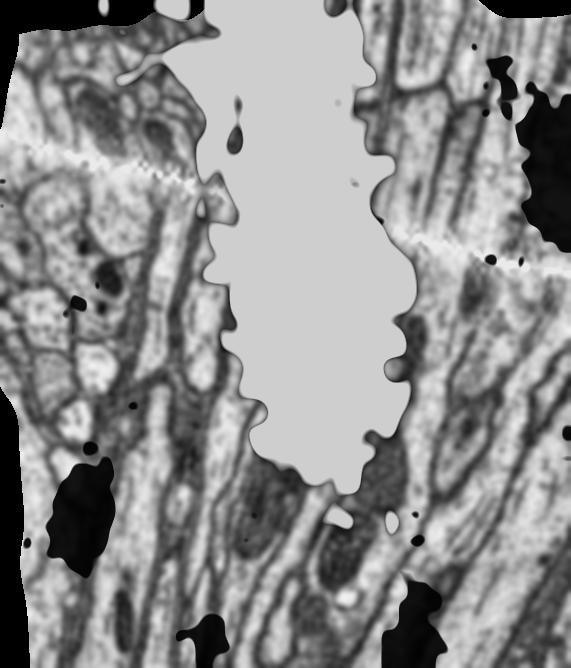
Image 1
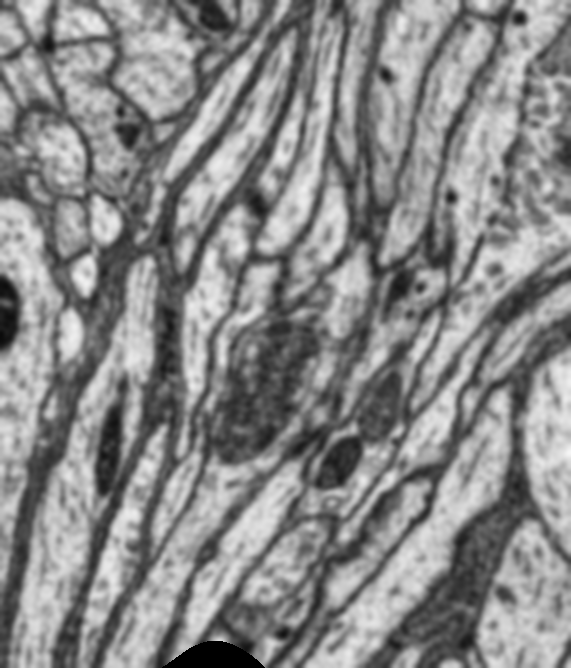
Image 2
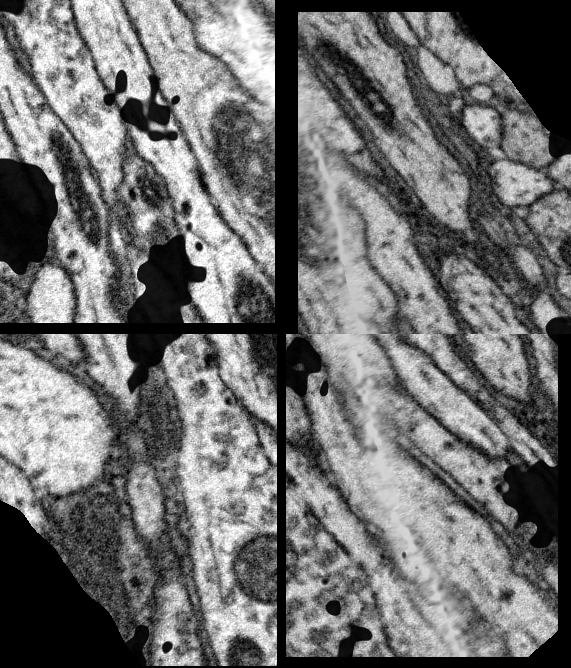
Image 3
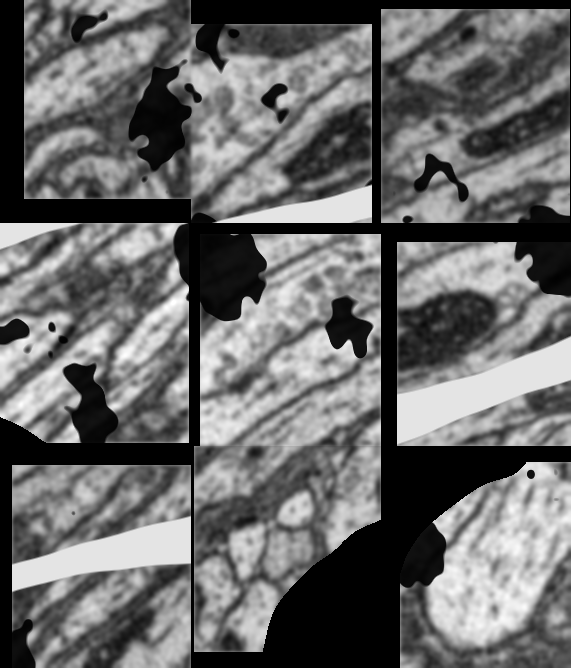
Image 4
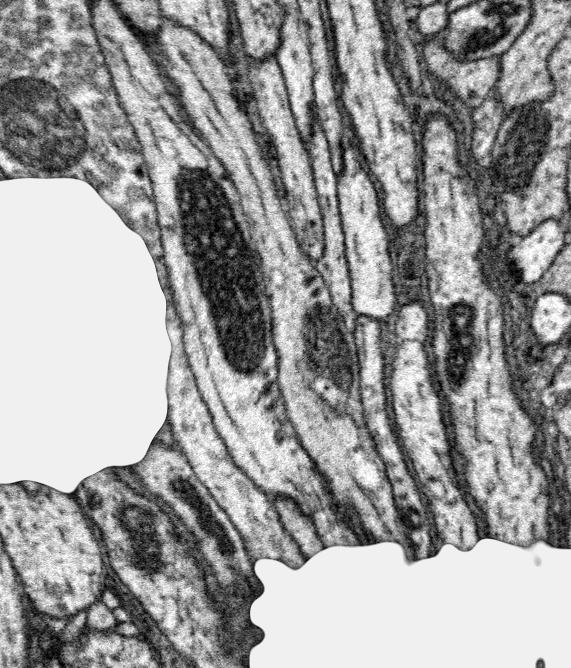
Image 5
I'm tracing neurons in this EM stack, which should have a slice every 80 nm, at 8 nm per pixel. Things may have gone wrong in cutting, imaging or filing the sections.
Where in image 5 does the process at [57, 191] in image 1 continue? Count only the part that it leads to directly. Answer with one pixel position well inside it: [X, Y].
[530, 159]

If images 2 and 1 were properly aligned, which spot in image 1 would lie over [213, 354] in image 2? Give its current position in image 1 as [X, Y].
[236, 442]

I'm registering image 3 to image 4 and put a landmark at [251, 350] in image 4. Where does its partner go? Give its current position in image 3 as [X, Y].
[99, 91]

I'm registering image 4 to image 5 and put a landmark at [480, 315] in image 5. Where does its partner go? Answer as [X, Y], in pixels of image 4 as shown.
[253, 479]

